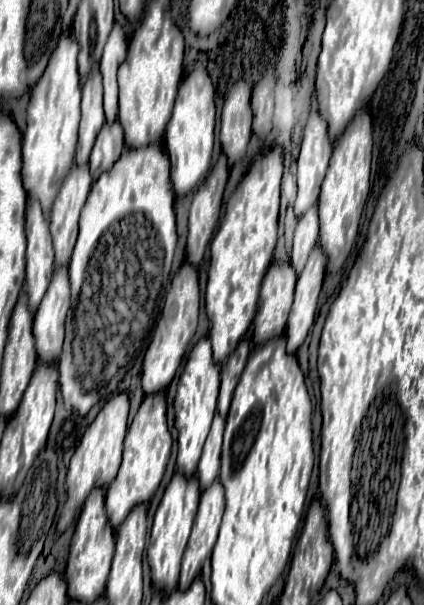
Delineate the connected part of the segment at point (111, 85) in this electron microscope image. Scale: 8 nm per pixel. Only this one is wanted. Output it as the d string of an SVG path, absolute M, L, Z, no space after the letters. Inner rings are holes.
M115 23L109 41L105 45L103 51L103 59L101 59L101 75L103 75L103 89L105 89L105 115L107 115L107 123L115 123L117 121L117 69L119 65L125 61L127 57L127 39L125 33L121 29L119 23Z

